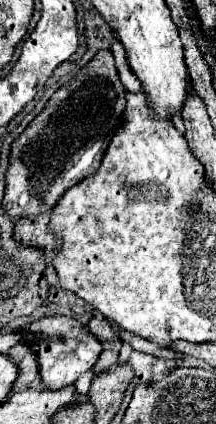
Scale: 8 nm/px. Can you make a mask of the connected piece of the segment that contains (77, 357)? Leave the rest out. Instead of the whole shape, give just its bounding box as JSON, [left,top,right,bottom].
[18,316,102,390]

